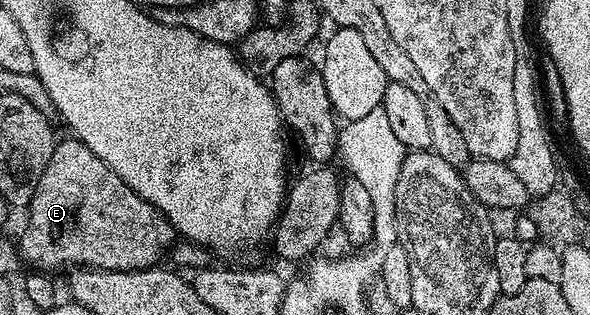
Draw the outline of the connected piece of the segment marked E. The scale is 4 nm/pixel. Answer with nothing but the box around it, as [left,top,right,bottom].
[19,136,177,272]

